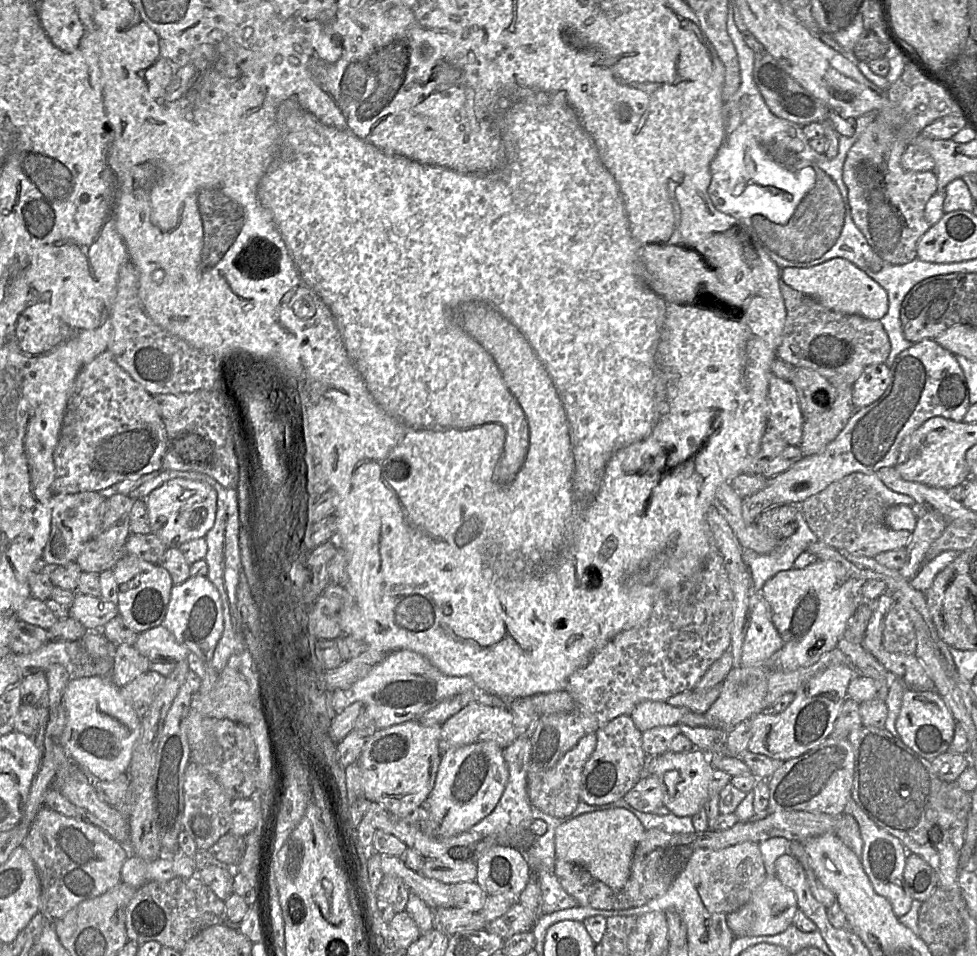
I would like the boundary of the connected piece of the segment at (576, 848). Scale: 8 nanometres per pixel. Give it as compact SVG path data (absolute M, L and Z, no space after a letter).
M613 808L581 814L555 830L555 856L586 869L610 888L620 889L628 880L632 858L644 826L629 810Z

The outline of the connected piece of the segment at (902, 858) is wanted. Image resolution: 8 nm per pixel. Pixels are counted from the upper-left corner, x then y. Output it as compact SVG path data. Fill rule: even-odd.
M852 798L847 802L844 813L853 816L858 824L863 840L861 862L874 890L890 902L893 912L898 918L902 917L910 911L914 901L904 879L908 851L898 838L871 821Z

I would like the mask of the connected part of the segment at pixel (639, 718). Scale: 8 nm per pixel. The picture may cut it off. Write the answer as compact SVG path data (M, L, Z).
M644 701L634 708L630 717L642 733L657 726L679 724L690 711L685 707L670 705L666 701Z

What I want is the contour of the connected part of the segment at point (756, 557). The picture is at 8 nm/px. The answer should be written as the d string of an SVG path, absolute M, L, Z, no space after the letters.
M801 510L796 518L798 526L795 533L783 540L772 552L758 554L744 549L755 591L761 591L765 583L777 573L790 570L798 556L807 551L809 545L819 541Z

